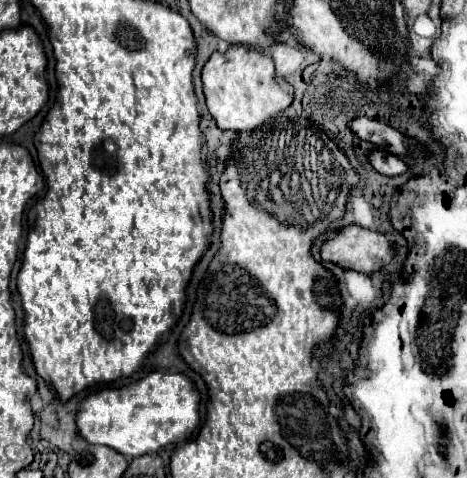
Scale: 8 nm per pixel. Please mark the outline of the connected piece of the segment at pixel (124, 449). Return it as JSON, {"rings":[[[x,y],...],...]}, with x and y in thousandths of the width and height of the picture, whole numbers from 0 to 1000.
{"rings":[[[323,778],[302,795],[289,795],[268,808],[216,812],[191,828],[182,828],[169,845],[165,862],[165,900],[191,929],[221,929],[272,958],[293,958],[319,946],[336,946],[340,937],[375,925],[392,925],[426,887],[426,824],[413,799],[392,782],[353,782]]]}

